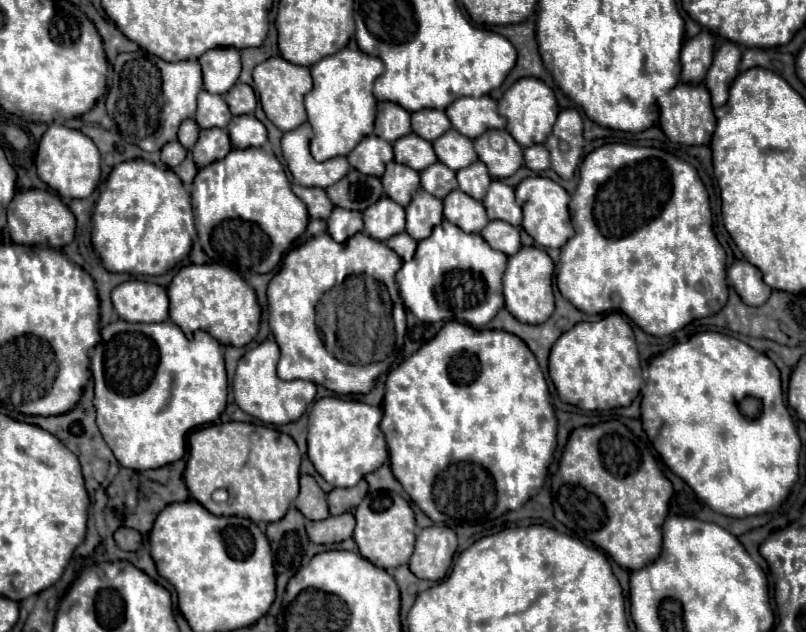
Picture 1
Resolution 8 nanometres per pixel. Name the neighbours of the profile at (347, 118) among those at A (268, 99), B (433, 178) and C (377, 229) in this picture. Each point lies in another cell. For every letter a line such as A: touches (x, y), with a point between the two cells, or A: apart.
A: touches (307, 93)
B: apart
C: apart

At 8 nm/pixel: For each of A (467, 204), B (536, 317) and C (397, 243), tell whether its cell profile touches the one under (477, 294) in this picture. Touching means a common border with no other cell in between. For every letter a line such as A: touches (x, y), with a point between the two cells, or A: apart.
A: touches (459, 227)
B: touches (502, 282)
C: touches (413, 254)

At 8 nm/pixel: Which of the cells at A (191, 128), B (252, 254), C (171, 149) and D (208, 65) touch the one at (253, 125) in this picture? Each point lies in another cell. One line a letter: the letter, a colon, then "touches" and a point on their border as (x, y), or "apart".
A: apart
B: touches (248, 147)
C: apart
D: apart

